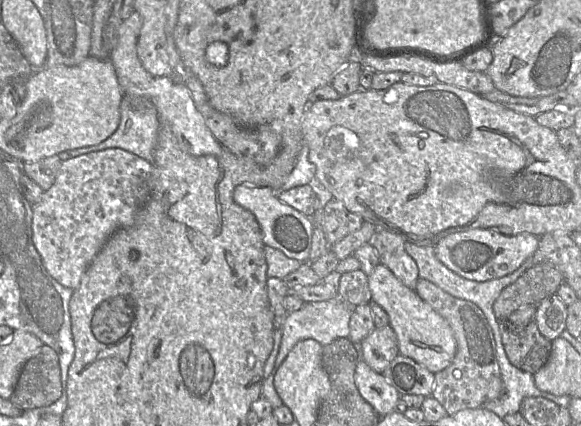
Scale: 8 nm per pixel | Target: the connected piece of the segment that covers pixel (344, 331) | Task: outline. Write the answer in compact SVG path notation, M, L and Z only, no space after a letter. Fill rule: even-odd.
M339 297L319 302L304 302L303 306L296 312L287 314L282 322L282 340L279 352L270 375L264 379L262 386L262 394L273 409L283 405L283 401L277 394L274 387L274 375L286 359L291 349L299 342L305 339L314 339L322 346L331 343L336 338L349 337L350 334L350 317L354 309L354 305L340 299Z

